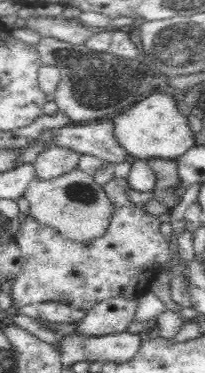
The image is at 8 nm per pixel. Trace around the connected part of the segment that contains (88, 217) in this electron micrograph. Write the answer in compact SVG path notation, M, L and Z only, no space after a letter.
M78 168L49 180L36 176L29 183L24 197L29 201L30 215L37 223L51 227L60 236L75 243L91 243L103 238L114 213L114 204L104 187Z

